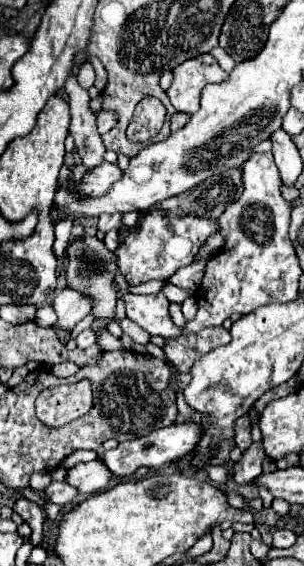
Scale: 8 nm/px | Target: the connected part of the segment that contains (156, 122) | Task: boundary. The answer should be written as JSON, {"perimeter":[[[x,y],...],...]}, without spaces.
{"perimeter":[[[145,96],[135,108],[135,114],[127,128],[127,138],[131,142],[145,144],[161,130],[163,122],[165,122],[165,106],[157,102],[157,98]]]}

